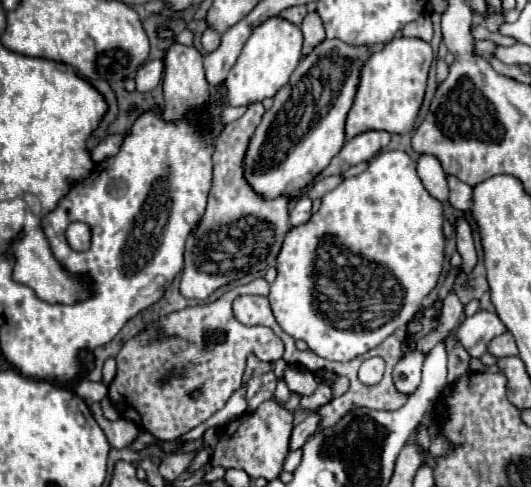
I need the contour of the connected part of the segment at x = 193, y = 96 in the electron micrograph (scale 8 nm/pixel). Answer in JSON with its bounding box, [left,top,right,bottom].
[157,27,209,121]

